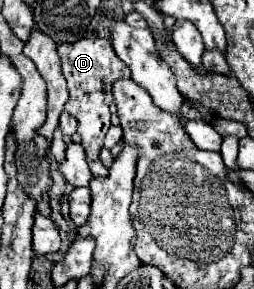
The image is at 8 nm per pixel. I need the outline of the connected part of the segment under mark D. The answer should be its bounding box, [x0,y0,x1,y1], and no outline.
[59,38,127,176]

